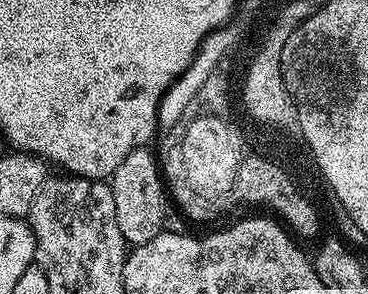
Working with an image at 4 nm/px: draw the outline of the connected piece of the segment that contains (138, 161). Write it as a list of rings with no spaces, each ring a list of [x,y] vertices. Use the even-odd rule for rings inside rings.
[[[148,146],[136,147],[123,161],[111,177],[115,197],[115,221],[119,221],[119,233],[123,233],[126,244],[136,245],[151,241],[163,231],[162,210],[167,205],[166,182],[162,176],[159,159]]]

